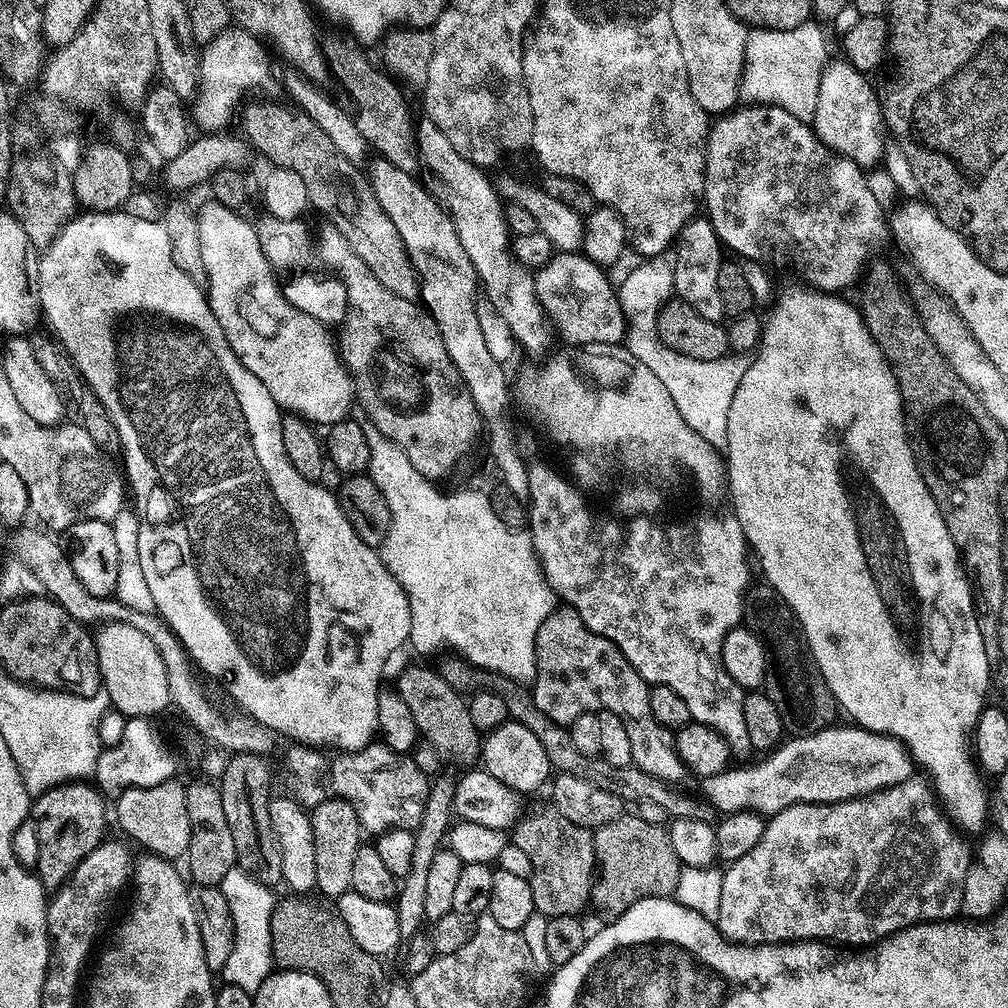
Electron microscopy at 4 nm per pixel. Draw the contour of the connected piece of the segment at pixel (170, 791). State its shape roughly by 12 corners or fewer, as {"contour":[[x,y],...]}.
{"contour":[[186,787],[123,789],[114,820],[133,845],[179,861],[190,846]]}

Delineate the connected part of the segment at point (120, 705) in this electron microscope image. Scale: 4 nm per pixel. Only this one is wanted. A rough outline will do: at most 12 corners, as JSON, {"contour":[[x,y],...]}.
{"contour":[[129,624],[95,637],[103,689],[127,719],[171,707],[161,655]]}

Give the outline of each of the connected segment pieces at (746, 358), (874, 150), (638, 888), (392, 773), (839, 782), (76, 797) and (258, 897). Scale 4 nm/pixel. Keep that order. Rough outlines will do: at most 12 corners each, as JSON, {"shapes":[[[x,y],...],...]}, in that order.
{"shapes":[[[668,254],[618,285],[626,347],[710,447],[728,447],[730,402],[748,354],[714,362],[656,333],[676,291]],[[847,62],[821,74],[811,120],[826,147],[881,163],[882,113]],[[664,824],[595,829],[590,904],[611,922],[671,897],[682,865]],[[373,742],[326,750],[337,799],[365,833],[396,828],[392,792],[416,792],[400,828],[420,825],[430,780],[411,755]],[[833,726],[703,777],[717,813],[770,817],[913,779],[890,736]],[[88,782],[35,797],[35,871],[55,890],[106,839]],[[239,866],[220,893],[234,918],[225,984],[255,994],[274,971],[278,897]]]}

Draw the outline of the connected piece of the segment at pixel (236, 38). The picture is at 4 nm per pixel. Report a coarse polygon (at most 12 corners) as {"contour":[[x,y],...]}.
{"contour":[[229,26],[200,53],[196,120],[227,129],[267,82],[263,48]]}

